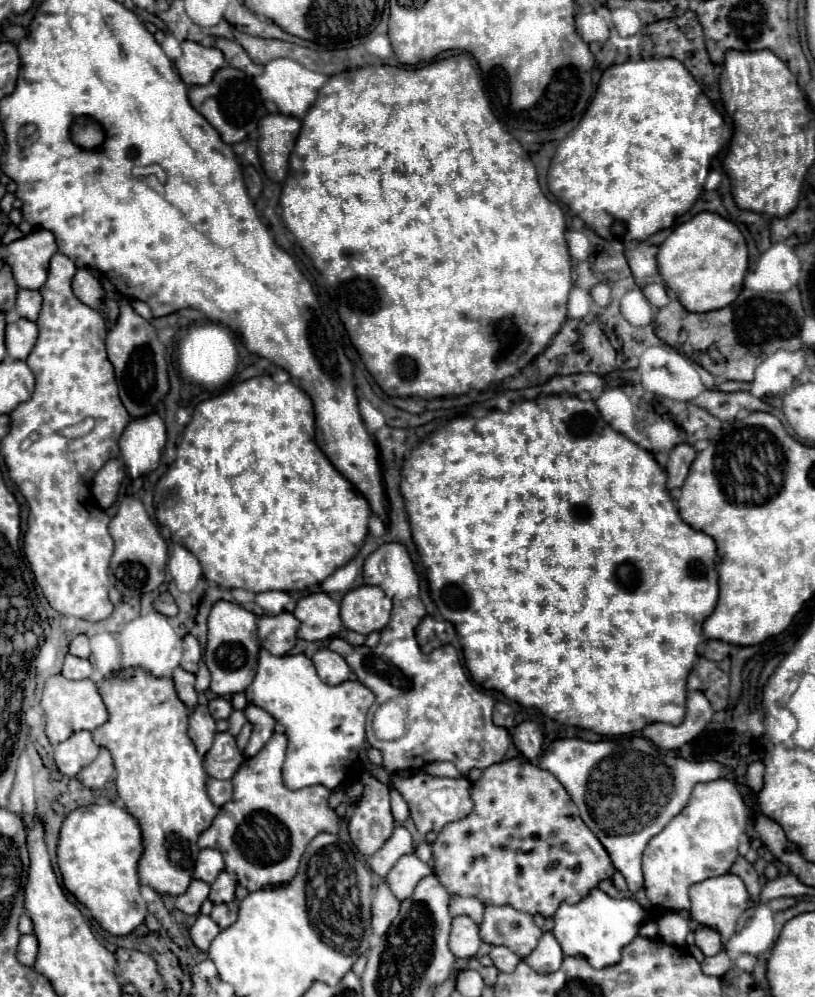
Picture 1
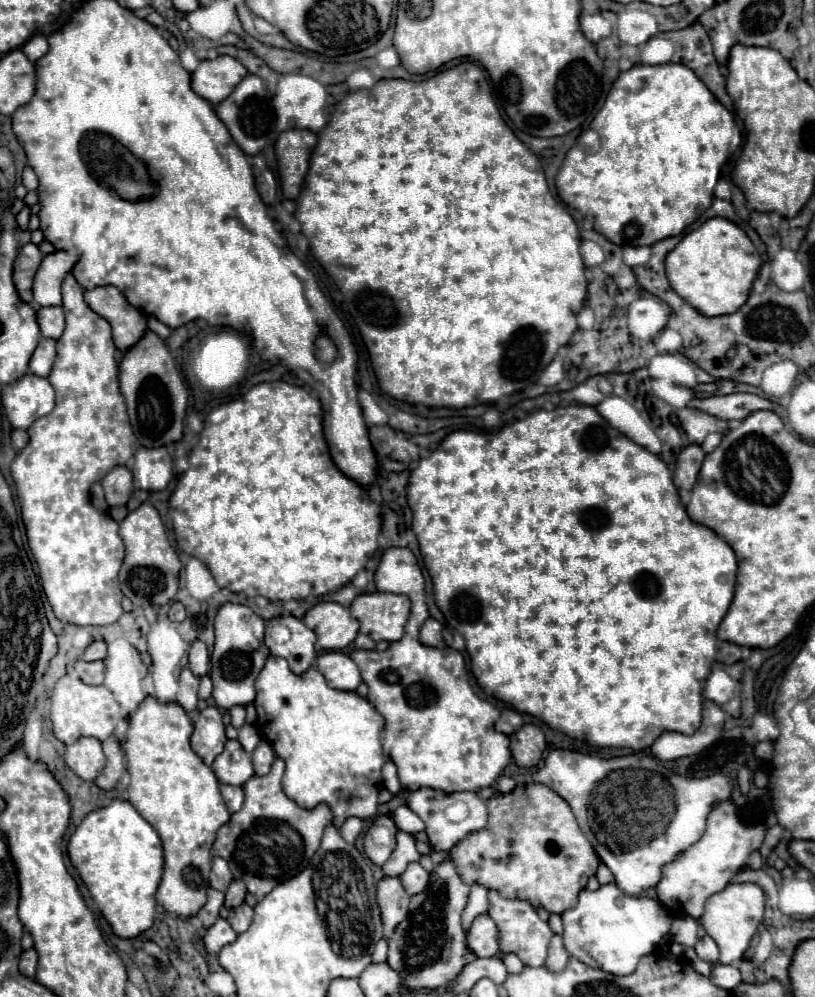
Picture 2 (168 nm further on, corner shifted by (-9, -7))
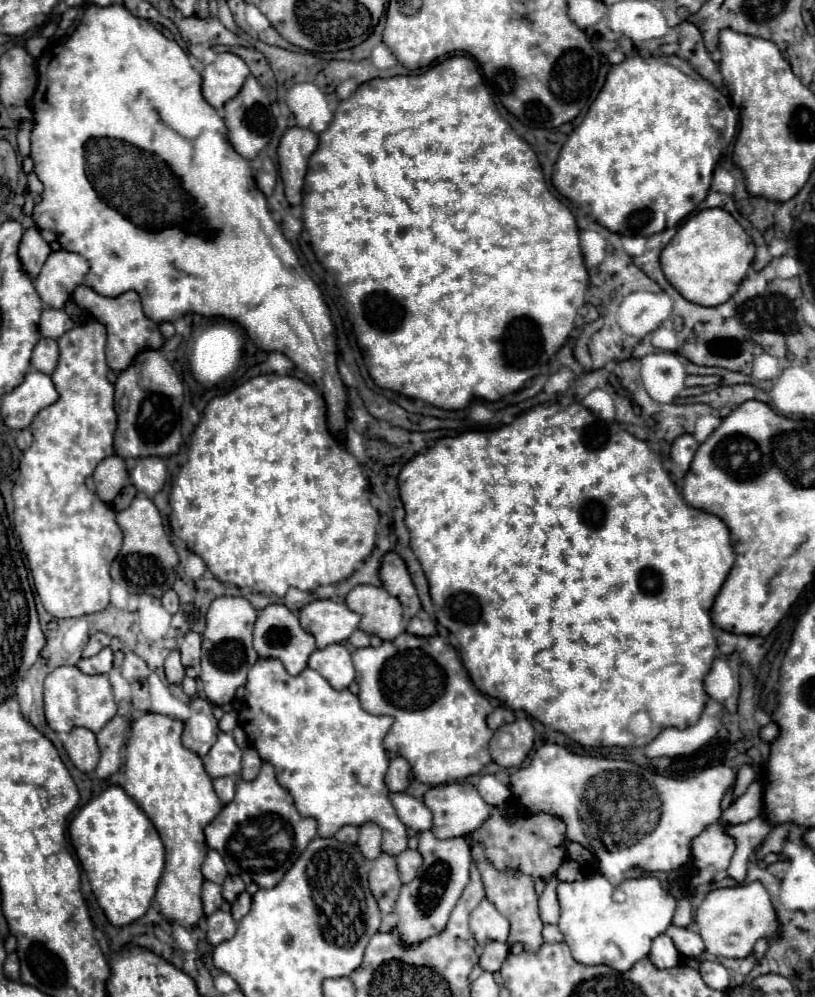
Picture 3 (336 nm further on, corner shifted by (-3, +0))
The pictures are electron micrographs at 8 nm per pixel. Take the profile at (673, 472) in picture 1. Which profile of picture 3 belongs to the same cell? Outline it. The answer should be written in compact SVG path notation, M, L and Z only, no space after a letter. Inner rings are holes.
M687 433L673 441L673 447L671 447L671 473L677 479L685 477L697 447L699 447L699 443L693 439L693 435L687 435Z

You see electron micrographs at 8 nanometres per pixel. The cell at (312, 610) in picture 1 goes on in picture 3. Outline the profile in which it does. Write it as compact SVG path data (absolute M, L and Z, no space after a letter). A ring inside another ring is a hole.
M319 599L305 605L299 611L299 621L307 633L311 633L317 641L317 647L323 649L331 643L341 643L351 637L351 633L359 627L361 617L347 609L345 603L337 603L331 599Z

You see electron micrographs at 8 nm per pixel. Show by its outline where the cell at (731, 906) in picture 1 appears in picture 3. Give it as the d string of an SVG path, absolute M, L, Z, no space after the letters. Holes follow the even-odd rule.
M753 881L749 885L709 891L703 903L697 907L695 923L699 927L699 935L703 937L705 951L709 951L711 955L729 957L729 959L749 957L753 953L757 939L781 937L781 921L773 909L767 889L759 881Z

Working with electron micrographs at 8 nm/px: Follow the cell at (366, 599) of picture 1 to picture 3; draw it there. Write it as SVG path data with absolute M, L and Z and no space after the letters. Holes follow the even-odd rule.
M357 585L345 599L347 607L361 615L359 629L367 635L377 635L383 641L393 641L405 631L403 609L397 597L377 585Z

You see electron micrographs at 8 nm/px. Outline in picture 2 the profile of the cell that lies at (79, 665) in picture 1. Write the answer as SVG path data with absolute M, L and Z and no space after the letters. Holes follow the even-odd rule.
M77 660L77 664L75 664L75 674L85 684L103 684L103 670L105 670L105 664L101 660L97 660L97 662Z

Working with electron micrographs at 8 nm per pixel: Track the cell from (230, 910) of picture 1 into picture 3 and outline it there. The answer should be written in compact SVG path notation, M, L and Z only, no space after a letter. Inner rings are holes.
M243 891L243 893L237 897L237 901L233 903L231 915L235 917L235 921L239 921L239 919L243 919L243 917L249 913L249 909L251 909L251 895L249 895L247 891Z

